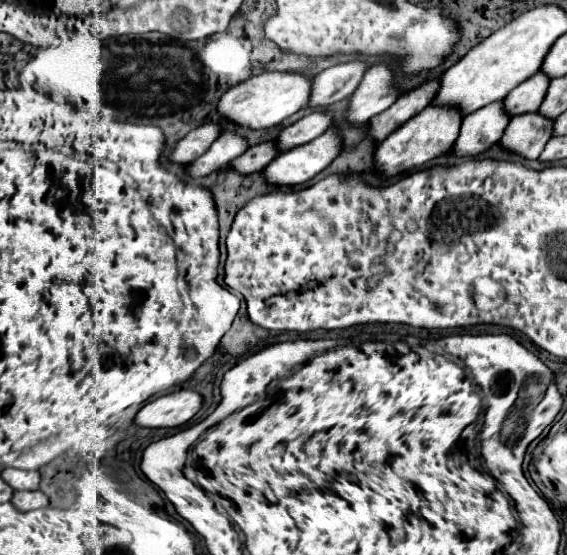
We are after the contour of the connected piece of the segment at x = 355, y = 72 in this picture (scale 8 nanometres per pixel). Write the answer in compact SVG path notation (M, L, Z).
M361 60L337 64L333 68L323 70L311 82L311 100L307 102L307 108L317 110L331 106L343 98L349 98L365 72L367 64L363 64Z

